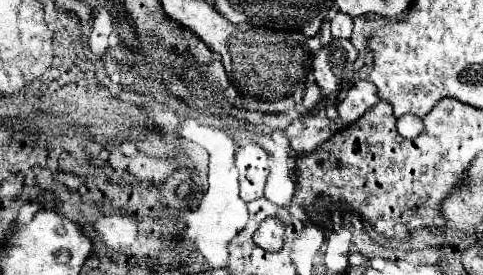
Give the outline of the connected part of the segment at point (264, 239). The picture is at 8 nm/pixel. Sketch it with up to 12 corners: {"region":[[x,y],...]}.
{"region":[[267,217],[253,235],[265,251],[283,247],[283,225]]}

